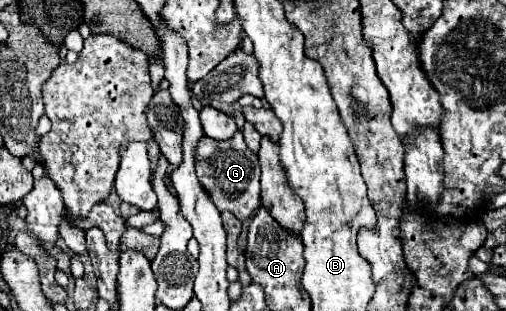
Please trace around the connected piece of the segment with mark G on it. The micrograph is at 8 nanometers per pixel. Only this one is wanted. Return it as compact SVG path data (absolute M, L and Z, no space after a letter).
M237 131L231 139L201 139L197 147L197 175L201 185L209 191L219 211L231 211L239 221L249 219L261 205L259 195L259 159L243 141L243 133Z

